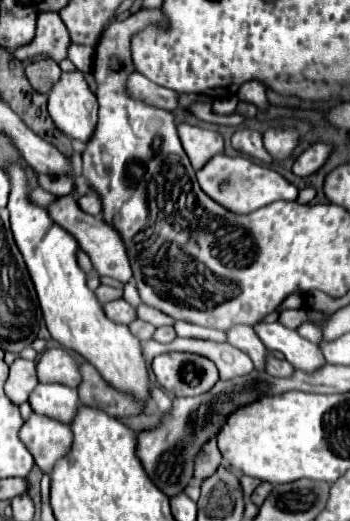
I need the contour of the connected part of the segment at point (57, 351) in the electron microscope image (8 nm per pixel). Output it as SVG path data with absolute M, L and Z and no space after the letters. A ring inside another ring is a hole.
M49 348L37 364L37 378L39 382L61 382L77 388L81 384L81 368L75 356L65 348Z

